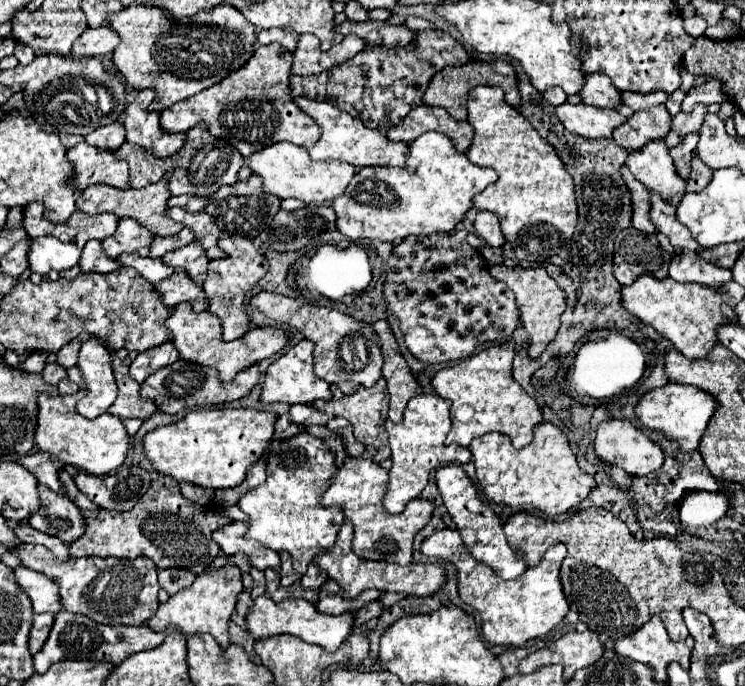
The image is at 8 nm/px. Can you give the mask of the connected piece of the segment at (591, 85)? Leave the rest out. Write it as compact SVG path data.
M589 74L585 78L585 88L581 90L581 98L587 106L597 108L617 108L621 102L621 94L617 96L617 88L603 74Z

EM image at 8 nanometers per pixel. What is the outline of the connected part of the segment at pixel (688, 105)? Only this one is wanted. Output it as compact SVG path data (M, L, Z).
M709 80L707 84L699 86L699 88L691 88L687 92L687 98L683 100L681 110L683 112L691 112L695 104L703 102L703 104L721 104L725 102L727 96L723 92L723 82L721 80Z

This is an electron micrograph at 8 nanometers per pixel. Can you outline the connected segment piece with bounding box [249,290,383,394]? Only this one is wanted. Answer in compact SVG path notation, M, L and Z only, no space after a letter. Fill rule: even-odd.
M259 292L249 302L253 308L261 310L267 318L275 320L277 324L297 328L305 334L307 340L315 344L315 372L329 384L341 386L343 394L353 394L359 386L371 386L381 378L383 354L377 332L367 324L349 314L343 314L329 306L315 306L305 304L295 298L275 294L275 292Z

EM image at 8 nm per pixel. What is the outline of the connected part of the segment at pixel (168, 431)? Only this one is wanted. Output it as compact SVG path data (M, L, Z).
M199 408L191 410L185 418L171 422L167 426L159 426L143 438L145 454L153 462L155 470L173 476L177 482L191 482L203 488L233 488L245 480L247 470L263 456L269 440L275 432L277 416L273 412L253 410L253 408Z

